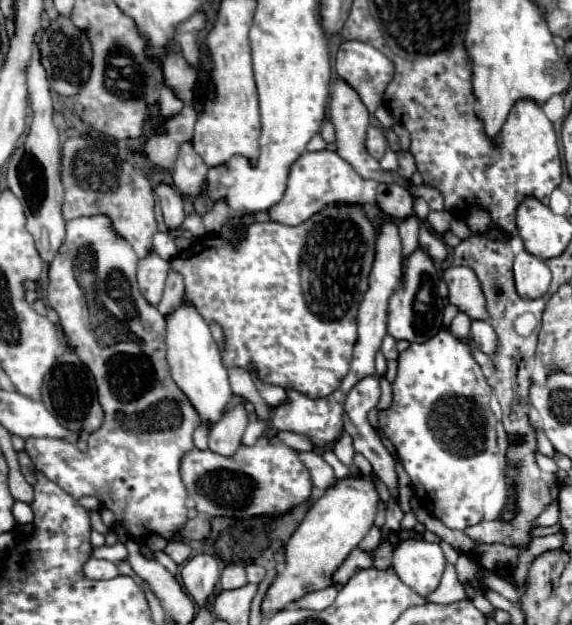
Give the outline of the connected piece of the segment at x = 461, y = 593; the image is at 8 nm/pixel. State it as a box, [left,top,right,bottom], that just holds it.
[426,564,468,603]

